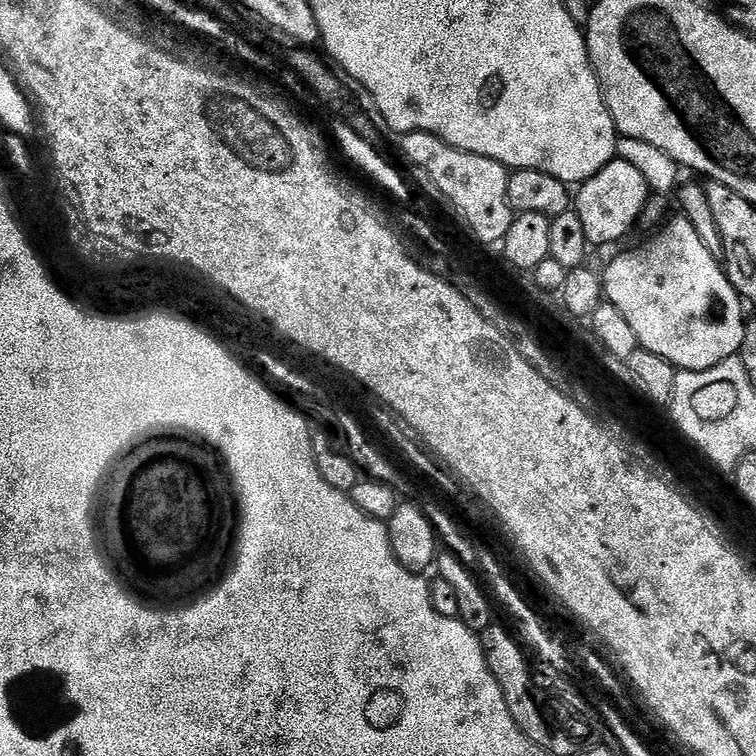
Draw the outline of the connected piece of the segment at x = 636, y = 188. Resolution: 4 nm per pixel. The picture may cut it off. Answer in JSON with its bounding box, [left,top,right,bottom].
[574,158,650,245]

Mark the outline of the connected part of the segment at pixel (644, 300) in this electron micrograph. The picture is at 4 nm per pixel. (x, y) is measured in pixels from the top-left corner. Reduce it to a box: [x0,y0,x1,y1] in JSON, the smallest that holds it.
[602,218,746,372]

